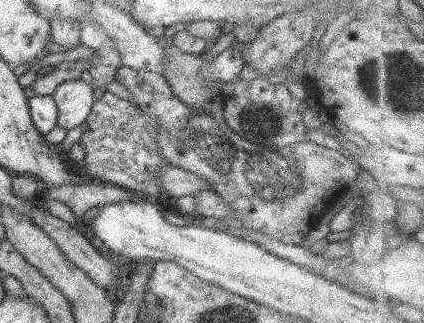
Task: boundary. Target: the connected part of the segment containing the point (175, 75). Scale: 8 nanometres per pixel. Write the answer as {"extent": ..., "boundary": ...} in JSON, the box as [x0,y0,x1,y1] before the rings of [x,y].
{"extent":[156,32,234,111],"boundary":[[[232,32],[222,34],[214,43],[214,47],[206,54],[185,54],[178,51],[172,45],[171,37],[156,37],[164,50],[163,77],[169,84],[173,95],[187,105],[189,109],[195,111],[205,111],[213,106],[211,92],[207,88],[203,88],[197,80],[197,73],[201,67],[205,67],[207,63],[211,63],[215,55],[228,49],[234,41]]]}

